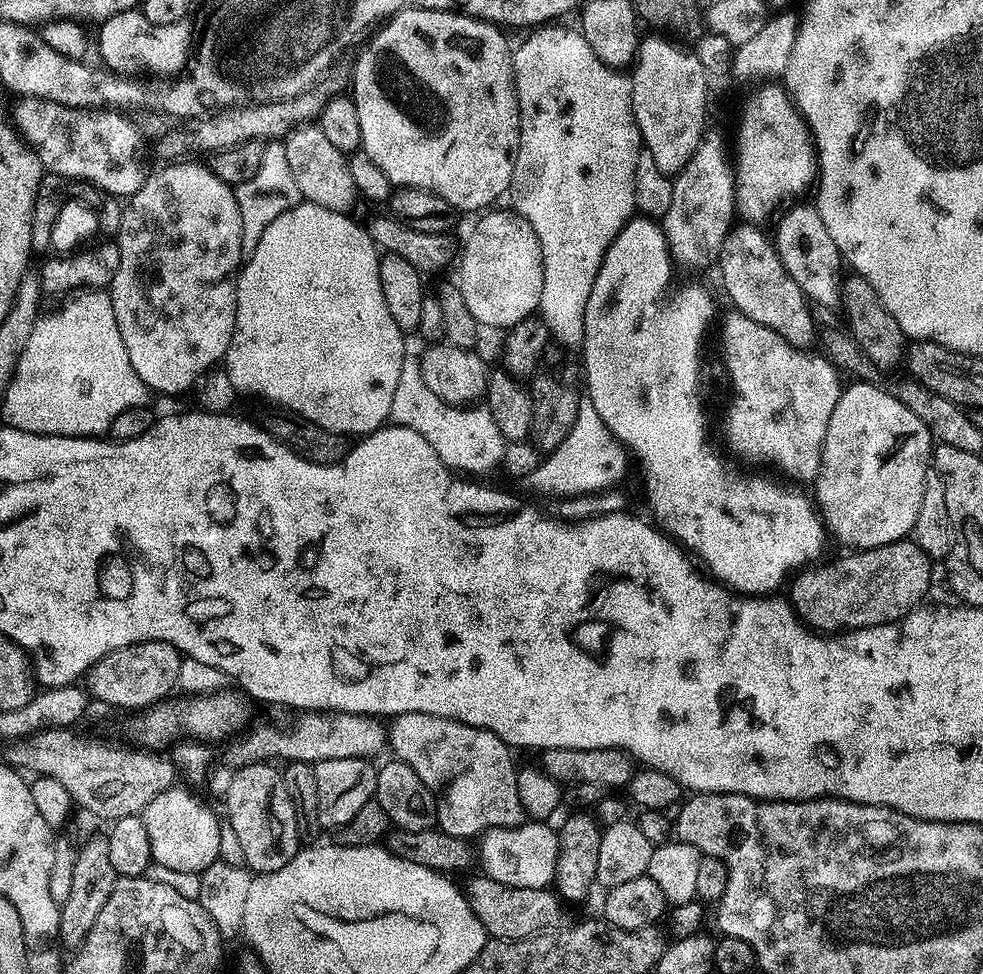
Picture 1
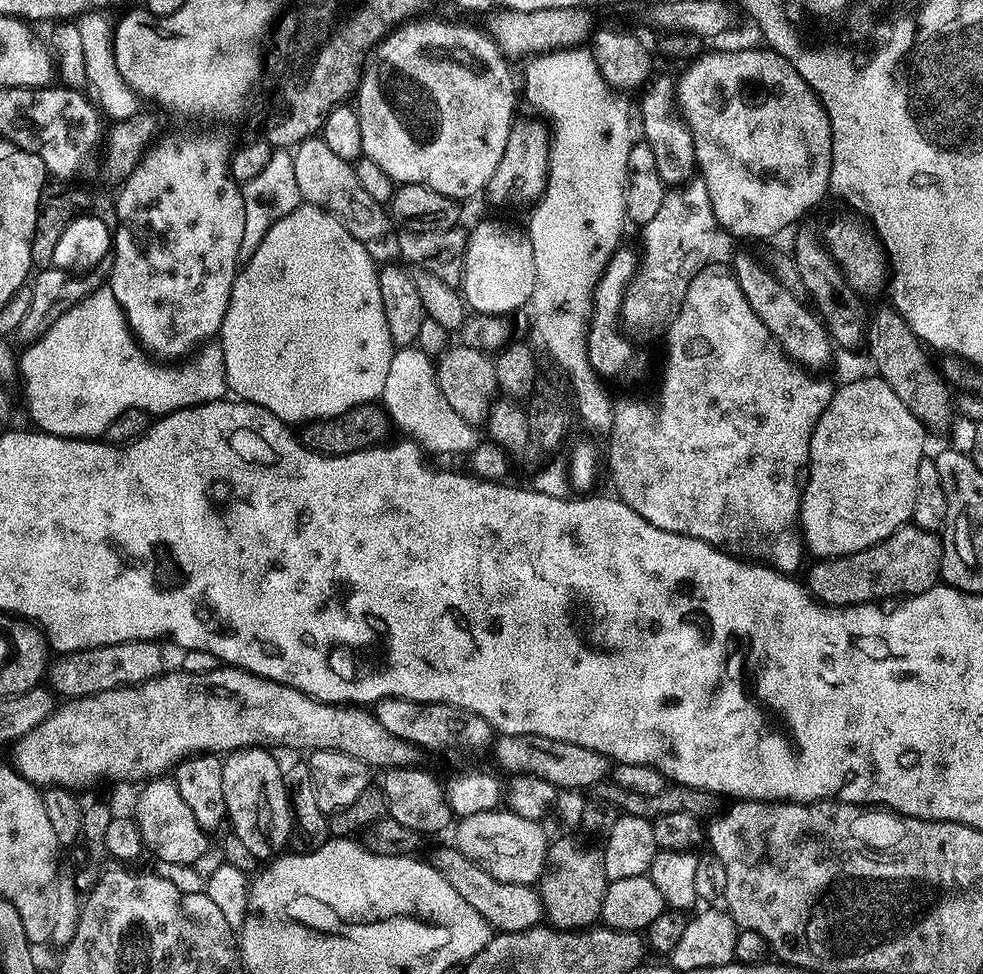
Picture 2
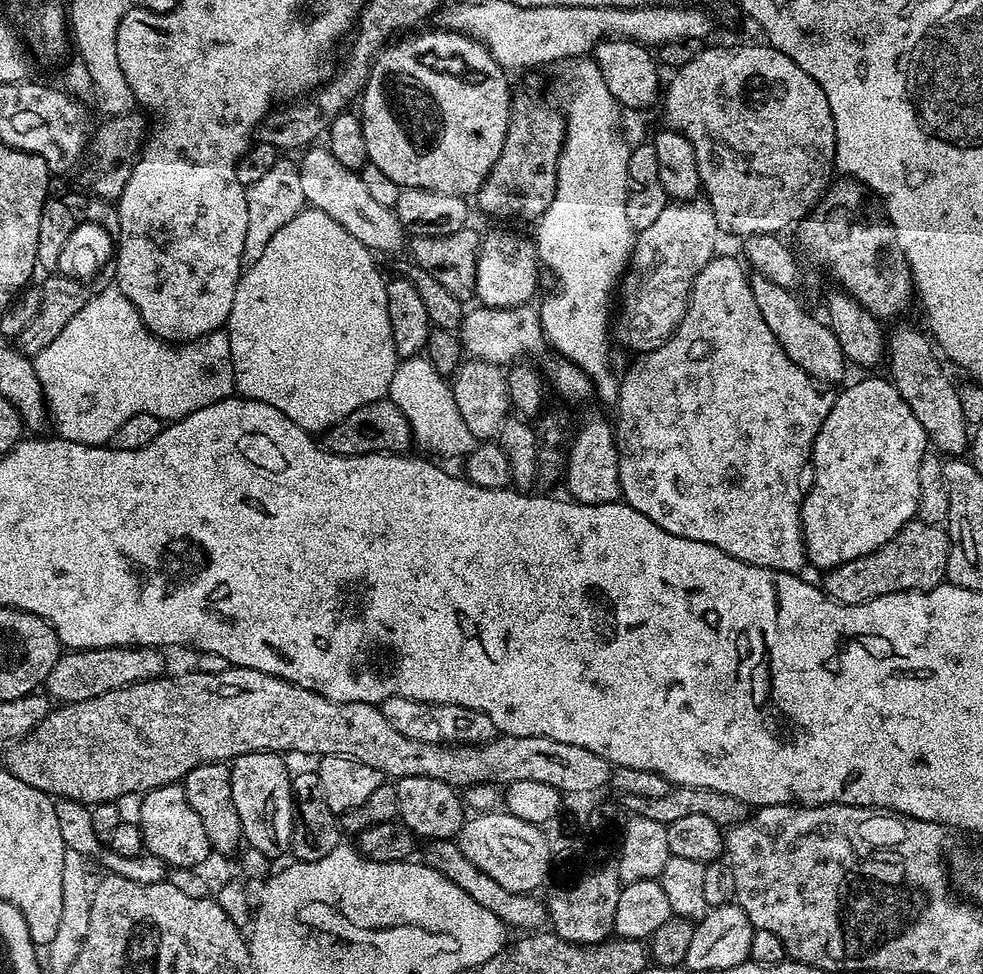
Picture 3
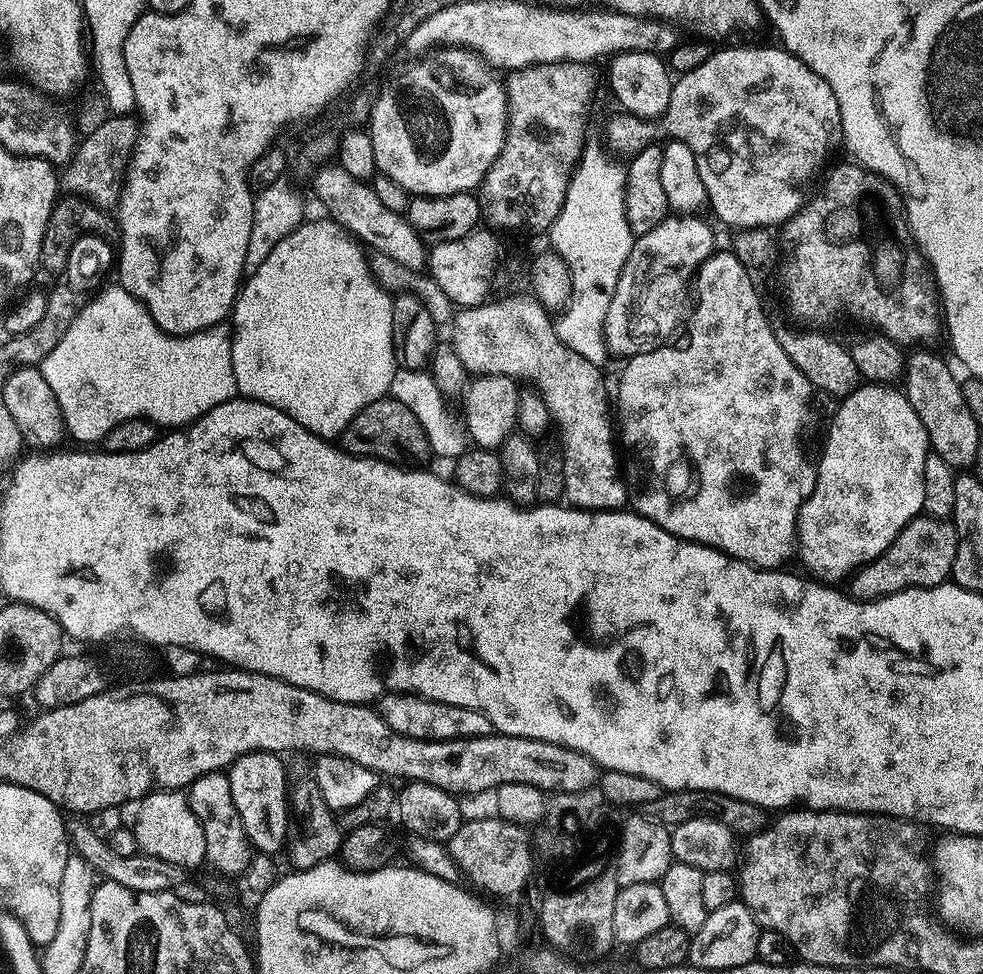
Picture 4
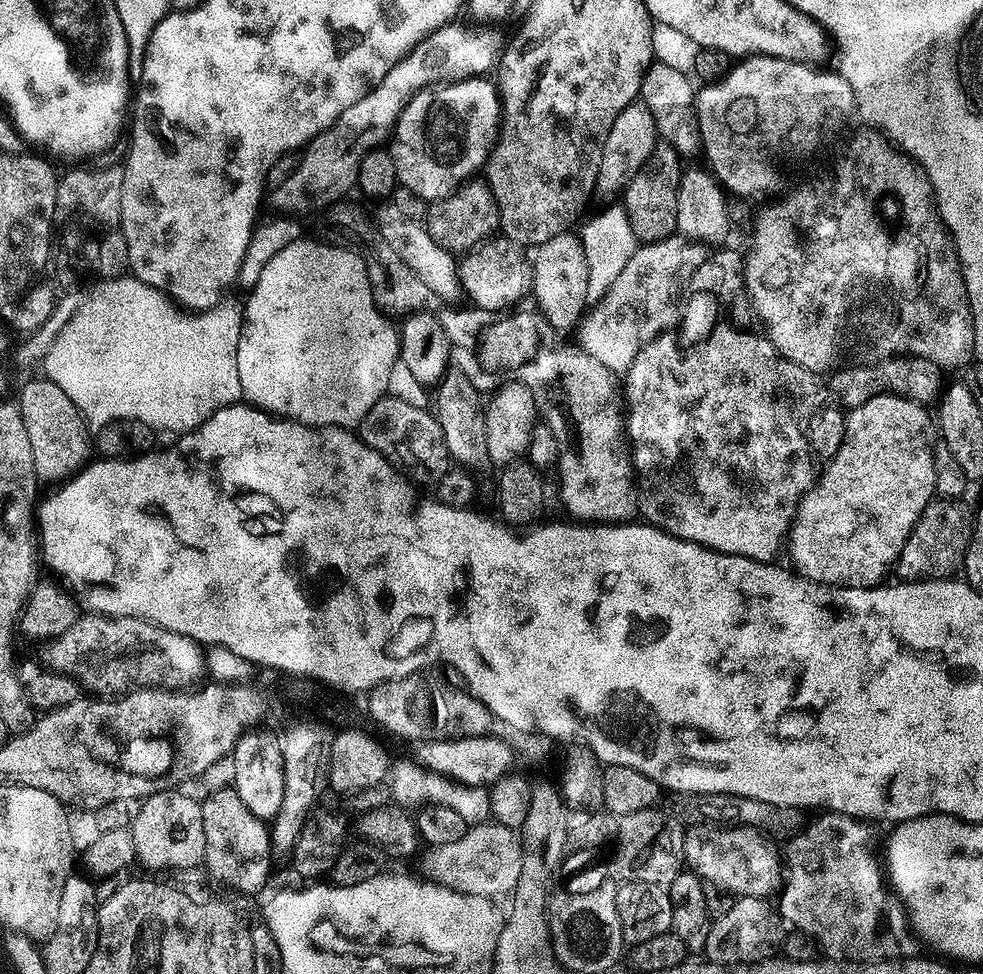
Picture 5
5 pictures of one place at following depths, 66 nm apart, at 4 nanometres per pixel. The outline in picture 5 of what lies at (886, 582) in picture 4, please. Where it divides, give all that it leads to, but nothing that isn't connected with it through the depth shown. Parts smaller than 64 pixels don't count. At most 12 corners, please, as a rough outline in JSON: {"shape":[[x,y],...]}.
{"shape":[[936,498],[894,560],[901,581],[943,580],[961,567],[966,520]]}

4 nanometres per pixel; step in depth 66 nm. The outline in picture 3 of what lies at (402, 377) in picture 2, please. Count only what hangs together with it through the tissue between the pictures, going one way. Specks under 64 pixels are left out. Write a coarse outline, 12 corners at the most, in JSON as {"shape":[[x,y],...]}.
{"shape":[[423,355],[397,363],[387,399],[425,453],[477,446],[449,383]]}

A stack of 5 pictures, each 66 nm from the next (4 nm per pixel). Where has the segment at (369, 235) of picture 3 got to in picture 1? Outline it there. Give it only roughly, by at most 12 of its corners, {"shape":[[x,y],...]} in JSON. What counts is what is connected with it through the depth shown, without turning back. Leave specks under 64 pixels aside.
{"shape":[[318,126],[283,137],[301,197],[345,214],[358,201],[348,156]]}

